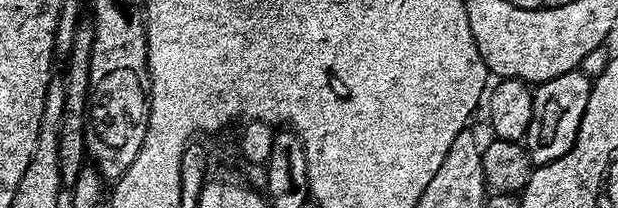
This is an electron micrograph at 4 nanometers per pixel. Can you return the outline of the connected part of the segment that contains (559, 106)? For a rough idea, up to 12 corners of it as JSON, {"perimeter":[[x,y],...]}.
{"perimeter":[[581,69],[536,84],[523,146],[534,164],[575,145],[593,88]]}

